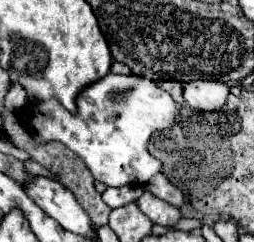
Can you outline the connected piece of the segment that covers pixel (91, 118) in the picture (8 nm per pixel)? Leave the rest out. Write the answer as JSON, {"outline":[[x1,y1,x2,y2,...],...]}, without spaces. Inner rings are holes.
{"outline":[[110,72,102,80,90,84,78,96,76,102,78,102,76,114,70,114,68,110,64,110,56,100,50,100,44,104,32,104,28,108,28,112,32,112,32,126,36,130,34,138,38,142,50,142,50,140,62,142,66,148,70,148,74,154,78,154,78,158,82,158,86,162,94,180,104,182,108,187,144,185,154,174,158,174,162,170,162,162,158,162,158,158,154,158,146,150,146,144,154,132,168,130,170,126,174,126,174,122,178,122,180,104,174,102,174,98,170,98,170,92,162,90,158,82,136,76,136,74,124,76,124,74]]}

